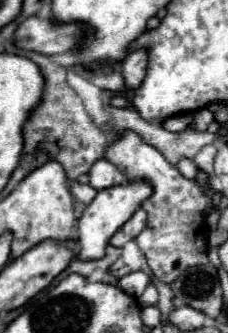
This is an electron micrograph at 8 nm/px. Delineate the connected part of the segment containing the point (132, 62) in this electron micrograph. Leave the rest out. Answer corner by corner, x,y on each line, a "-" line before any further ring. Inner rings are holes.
135,49
131,51
125,61
121,63
121,71
125,77
125,85
129,91
135,91
143,77
145,77
145,69
147,69
147,61
149,61
149,53
147,49

